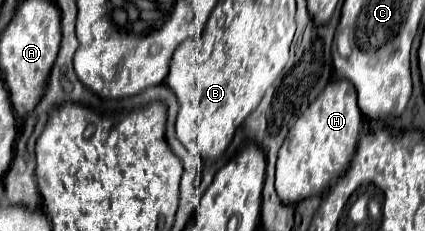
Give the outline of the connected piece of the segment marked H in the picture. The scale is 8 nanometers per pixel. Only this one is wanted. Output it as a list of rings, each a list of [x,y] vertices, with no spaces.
[[[331,79],[319,97],[289,129],[275,165],[275,191],[283,203],[297,203],[325,191],[331,179],[343,175],[361,131],[361,111],[355,89],[347,79]]]

